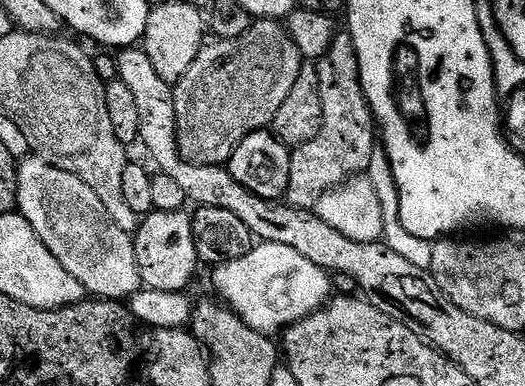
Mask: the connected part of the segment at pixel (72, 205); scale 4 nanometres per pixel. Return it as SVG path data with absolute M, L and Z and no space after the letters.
M38 156L22 159L18 167L18 213L29 220L45 248L61 260L65 272L72 274L88 295L99 300L127 300L136 294L143 281L137 268L132 235L113 224L105 212L105 204L97 200L97 192L77 176Z

